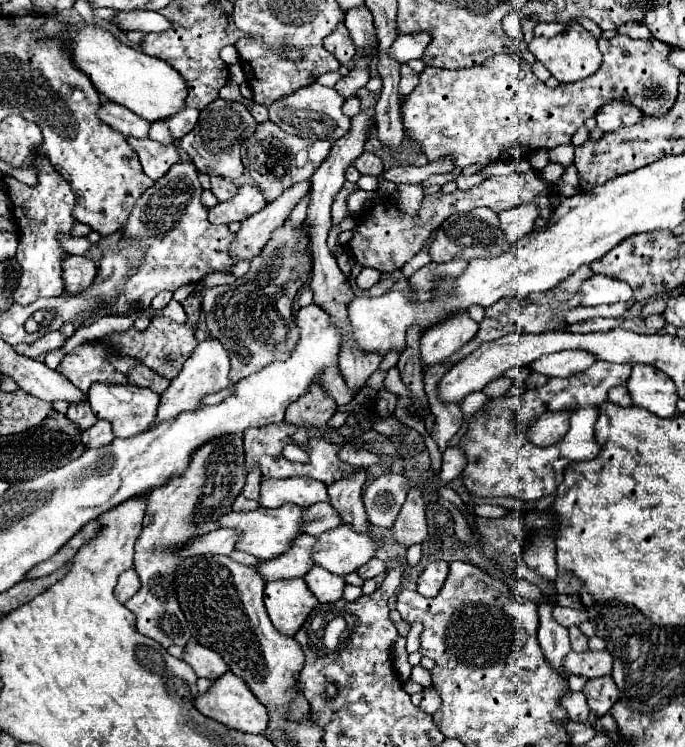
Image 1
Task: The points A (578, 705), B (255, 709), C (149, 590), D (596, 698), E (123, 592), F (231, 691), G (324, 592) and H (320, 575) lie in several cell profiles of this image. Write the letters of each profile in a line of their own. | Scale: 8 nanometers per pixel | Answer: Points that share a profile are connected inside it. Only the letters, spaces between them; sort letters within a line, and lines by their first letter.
A
B F
C
D
E
G H

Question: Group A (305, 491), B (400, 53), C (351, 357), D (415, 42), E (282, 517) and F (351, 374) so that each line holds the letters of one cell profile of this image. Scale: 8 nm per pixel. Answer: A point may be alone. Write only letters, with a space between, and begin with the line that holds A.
A
B D
C F
E

